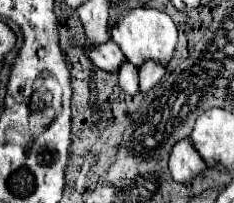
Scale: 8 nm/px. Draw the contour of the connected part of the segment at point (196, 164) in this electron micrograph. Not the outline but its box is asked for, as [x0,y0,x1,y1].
[169,139,205,183]

